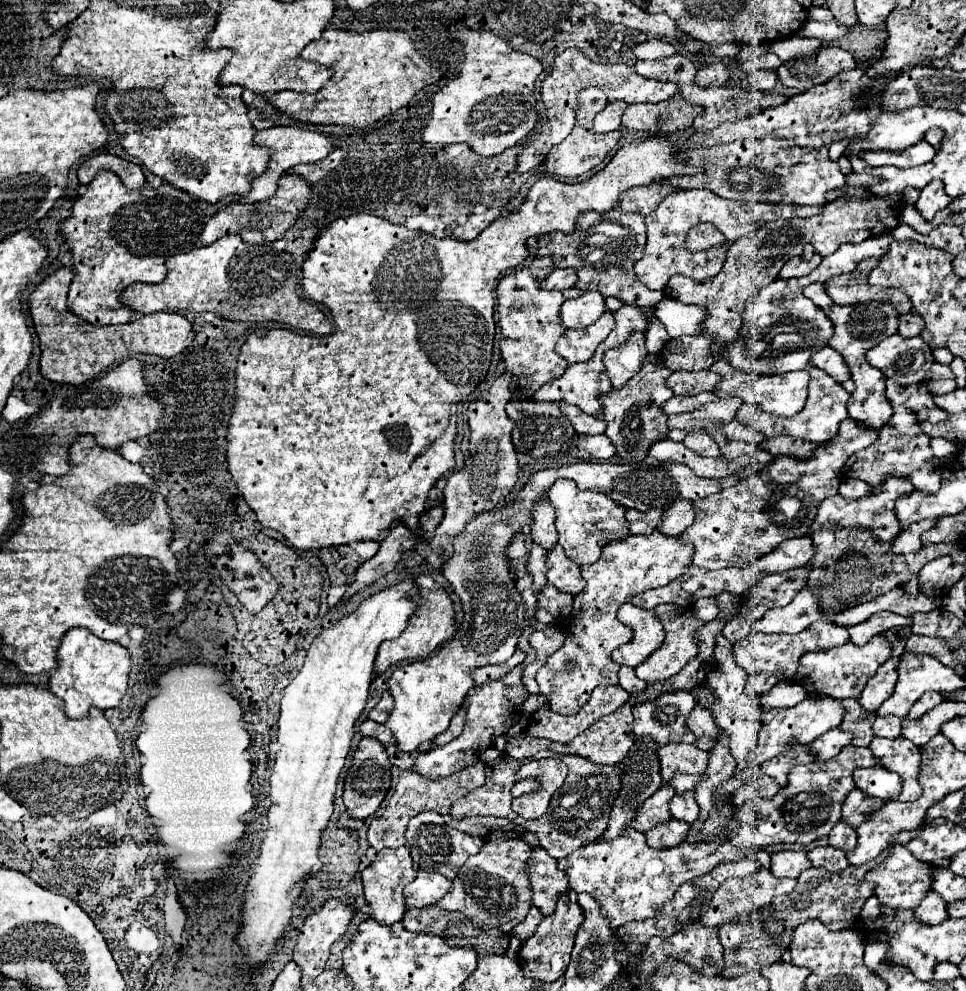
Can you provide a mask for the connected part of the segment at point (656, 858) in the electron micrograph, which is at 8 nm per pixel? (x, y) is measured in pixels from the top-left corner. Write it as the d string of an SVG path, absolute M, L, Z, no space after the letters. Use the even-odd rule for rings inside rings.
M627 828L621 836L607 840L607 842L591 842L587 846L583 846L583 850L575 850L573 854L569 854L567 858L559 860L559 868L565 870L565 874L569 876L569 888L575 892L589 892L593 898L597 898L599 906L601 906L601 914L605 916L605 920L609 922L611 930L617 930L619 926L625 926L633 920L645 920L645 918L653 918L655 914L661 912L661 908L673 898L675 890L695 878L695 876L703 876L707 872L711 872L717 864L723 862L723 844L721 846L707 846L707 844L689 844L689 842L681 842L675 848L651 848L645 842L645 834L637 832L635 828ZM683 858L691 858L691 862L681 862Z

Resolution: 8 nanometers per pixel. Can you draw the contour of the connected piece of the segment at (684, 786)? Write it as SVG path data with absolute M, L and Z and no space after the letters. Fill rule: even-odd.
M677 774L675 778L663 782L665 786L673 788L675 794L683 794L687 790L695 790L695 786L703 780L703 774L697 774L697 776L689 776L689 774Z

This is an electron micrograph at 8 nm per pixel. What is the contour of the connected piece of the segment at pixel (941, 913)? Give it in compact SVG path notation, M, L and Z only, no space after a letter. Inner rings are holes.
M929 892L915 908L915 918L923 924L939 924L947 918L947 904L943 902L943 898L939 898L939 894Z

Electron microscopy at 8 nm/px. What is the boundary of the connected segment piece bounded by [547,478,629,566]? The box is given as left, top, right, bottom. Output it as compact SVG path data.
M557 480L551 490L547 492L547 498L555 504L557 510L557 532L559 532L559 544L565 548L567 558L571 558L575 564L585 566L585 564L593 564L599 554L601 548L605 544L603 540L603 532L597 524L607 524L607 542L611 540L619 540L623 536L629 534L627 530L627 520L625 520L625 508L615 504L607 494L597 492L597 490L579 490L577 484L573 480Z

